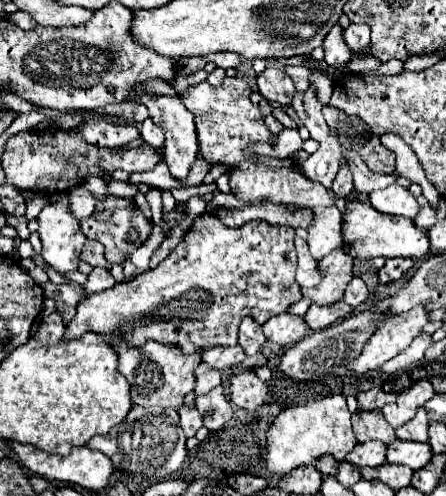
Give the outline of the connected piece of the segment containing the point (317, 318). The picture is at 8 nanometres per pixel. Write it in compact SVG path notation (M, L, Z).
M336 301L332 305L310 305L310 309L304 315L304 319L306 319L310 329L318 331L318 329L330 327L332 323L348 317L350 313L352 313L350 305L346 305L344 301Z

